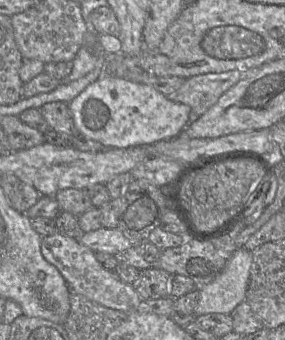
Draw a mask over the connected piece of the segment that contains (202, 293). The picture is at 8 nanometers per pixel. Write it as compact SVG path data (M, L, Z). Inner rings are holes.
M245 248L234 252L210 283L198 286L195 317L211 313L231 315L241 302L246 301L251 265L252 252Z

